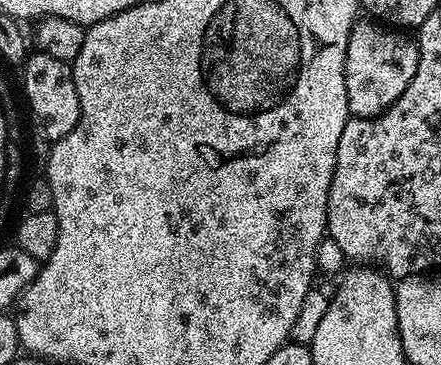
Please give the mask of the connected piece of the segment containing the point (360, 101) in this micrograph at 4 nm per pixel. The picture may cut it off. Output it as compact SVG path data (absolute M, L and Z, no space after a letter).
M370 18L355 23L346 51L346 89L351 117L379 116L404 94L418 65L418 45L406 36L409 35Z

